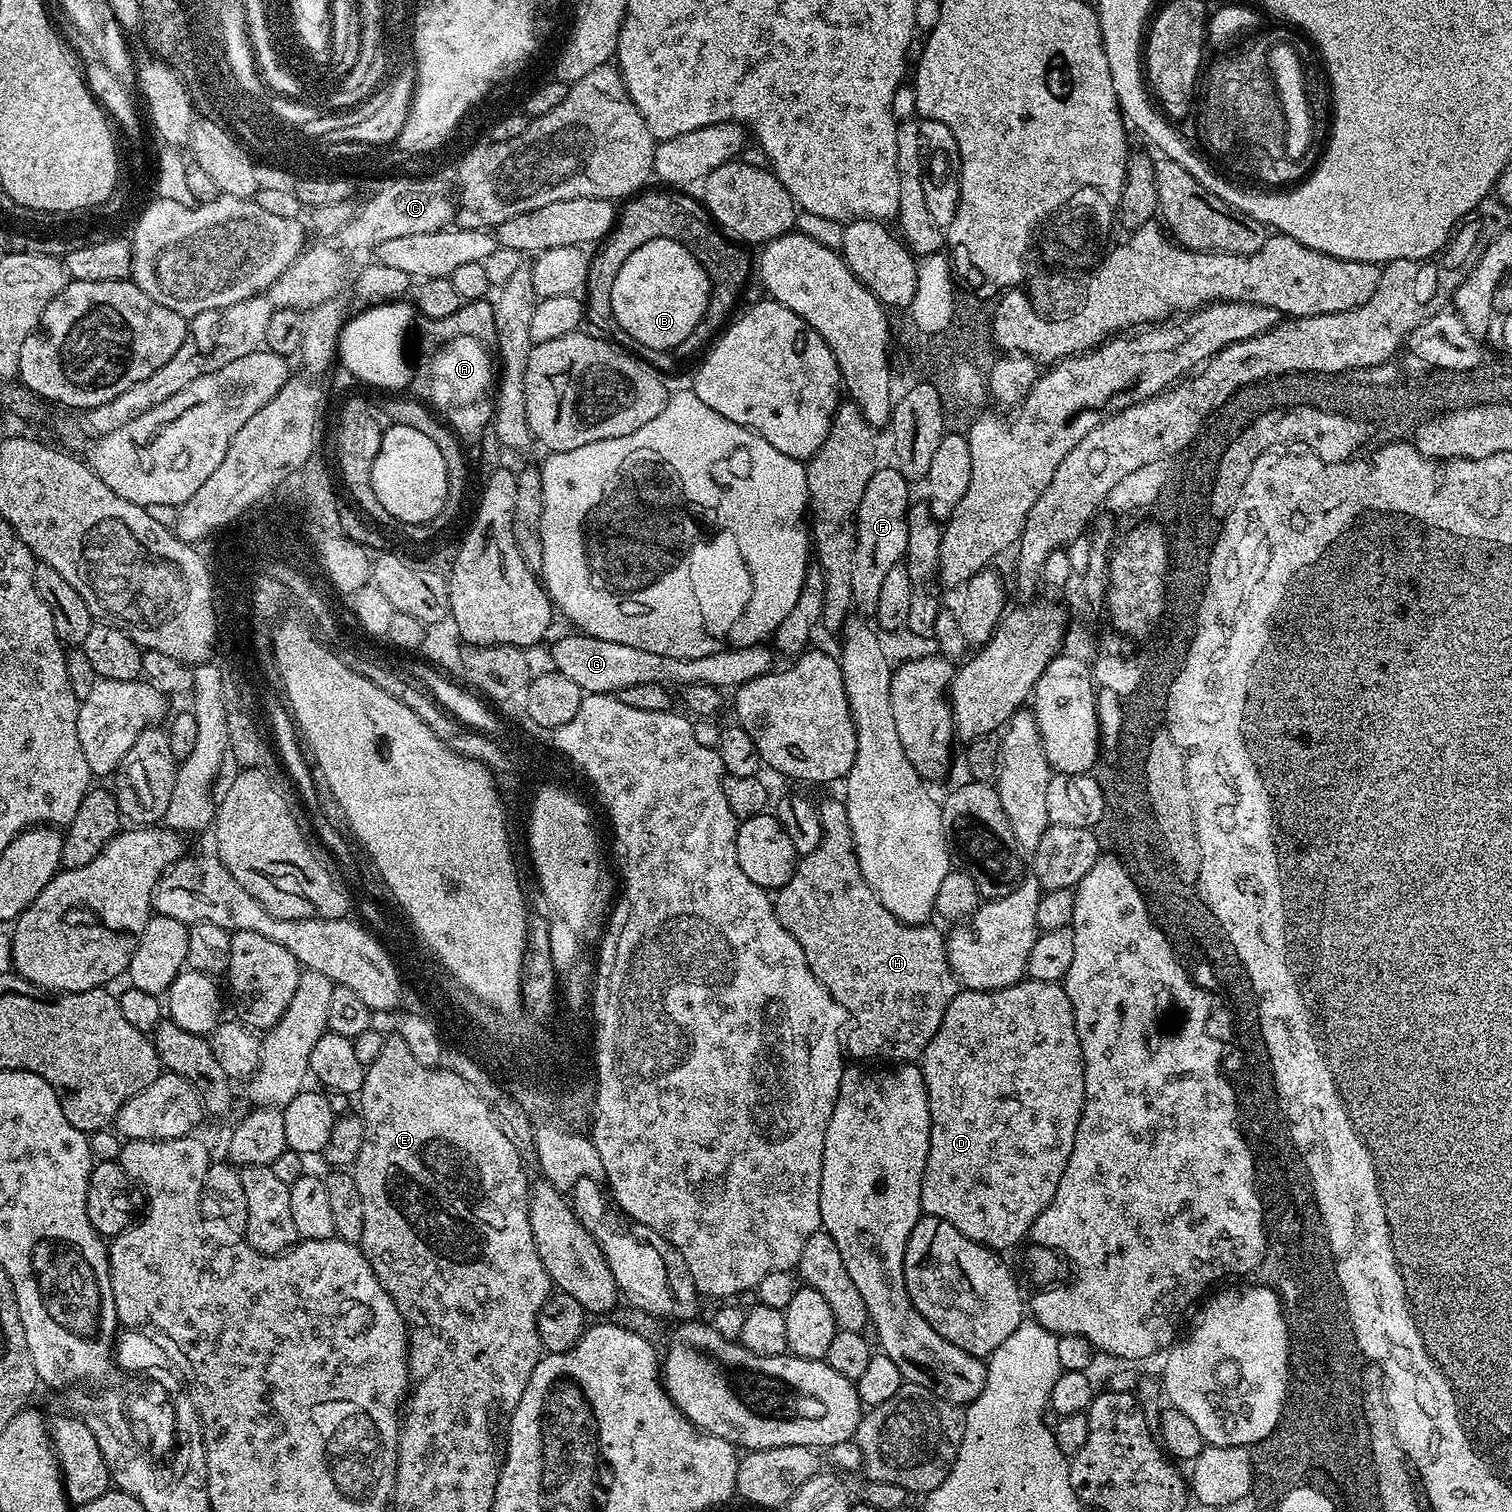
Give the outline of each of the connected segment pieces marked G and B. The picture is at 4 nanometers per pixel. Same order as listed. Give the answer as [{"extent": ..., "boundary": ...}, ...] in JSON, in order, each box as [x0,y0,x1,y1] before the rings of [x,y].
[{"extent":[551,635,774,694],"boundary":[[[575,635],[564,636],[553,646],[551,667],[566,674],[566,678],[578,682],[581,692],[585,694],[616,694],[621,688],[643,684],[709,684],[721,690],[735,690],[754,678],[765,676],[774,668],[774,652],[768,646],[725,646],[719,652],[706,654],[702,658],[670,658],[670,654],[654,654],[650,650],[638,650],[638,646],[622,646],[622,642],[606,642],[602,638]]]},{"extent":[612,240,712,351],"boundary":[[[655,240],[646,242],[618,270],[612,287],[612,312],[616,316],[619,331],[625,332],[632,340],[637,340],[644,348],[657,348],[658,351],[675,350],[680,343],[698,326],[698,322],[708,309],[708,295],[712,293],[712,284],[702,265],[682,245],[673,240]]]}]

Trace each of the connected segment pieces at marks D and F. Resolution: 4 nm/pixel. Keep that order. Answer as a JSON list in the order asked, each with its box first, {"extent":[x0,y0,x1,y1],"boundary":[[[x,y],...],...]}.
[{"extent":[920,978,1084,1250],"boundary":[[[1025,978],[1005,988],[995,988],[989,992],[980,992],[977,988],[957,991],[955,998],[946,1010],[946,1018],[942,1018],[942,1026],[938,1026],[938,1034],[930,1038],[930,1042],[922,1049],[922,1067],[924,1081],[928,1091],[930,1106],[930,1150],[924,1171],[924,1185],[920,1195],[920,1207],[927,1215],[937,1216],[953,1224],[966,1238],[984,1245],[986,1248],[1001,1250],[1012,1248],[1020,1239],[1027,1237],[1032,1224],[1050,1206],[1058,1184],[1062,1182],[1062,1174],[1066,1164],[1070,1162],[1070,1154],[1074,1150],[1076,1131],[1080,1125],[1080,1116],[1084,1113],[1084,1055],[1080,1049],[1080,1035],[1076,1029],[1076,1014],[1072,1002],[1059,983],[1051,984]]]},{"extent":[852,466,910,613],"boundary":[[[880,466],[870,478],[870,483],[866,485],[866,494],[862,494],[862,502],[856,515],[856,557],[852,583],[852,599],[855,607],[861,608],[861,613],[875,613],[878,593],[882,591],[882,582],[885,581],[886,574],[895,564],[905,559],[910,507],[908,489],[910,483],[895,466]]]}]

